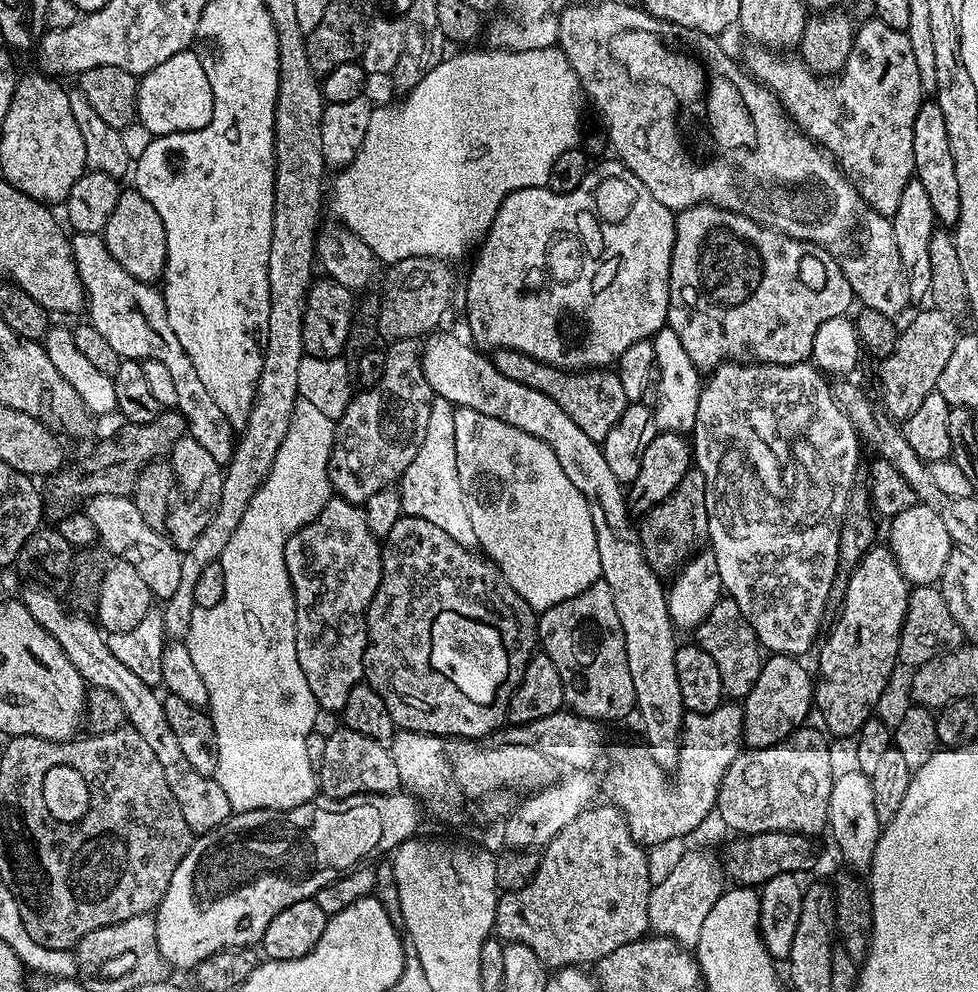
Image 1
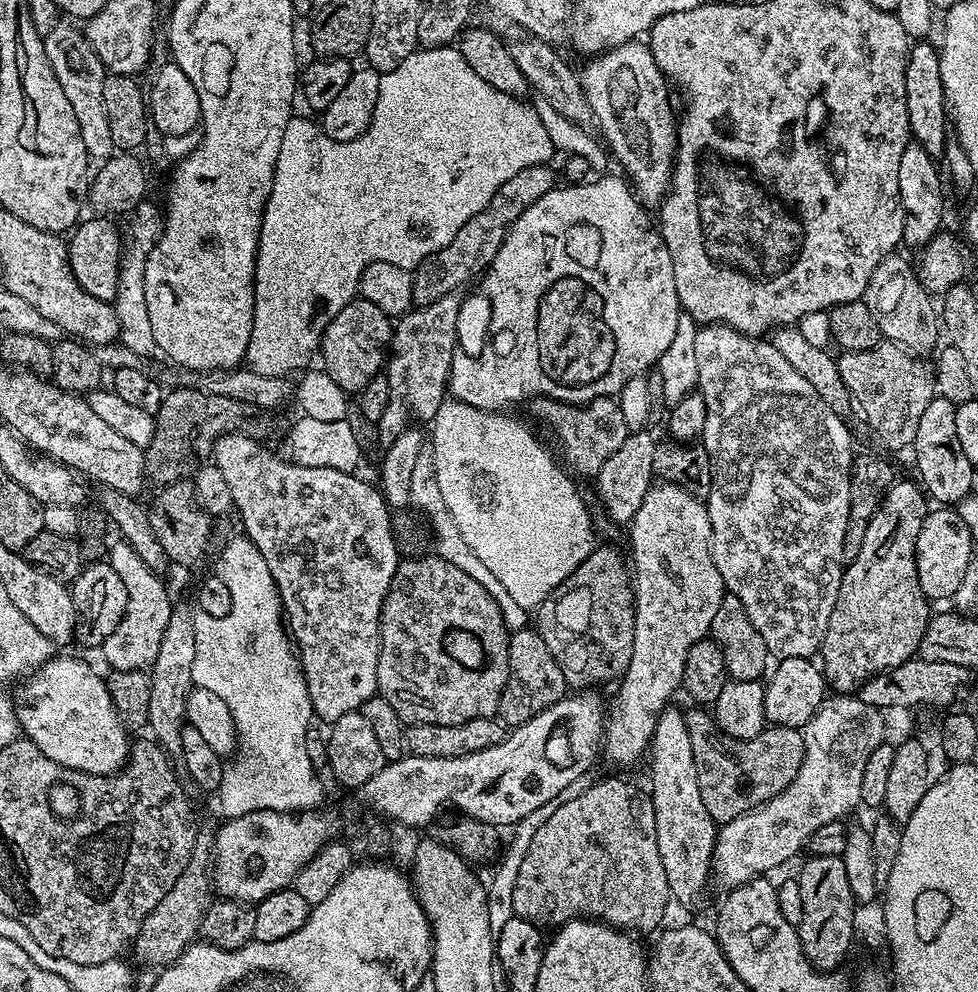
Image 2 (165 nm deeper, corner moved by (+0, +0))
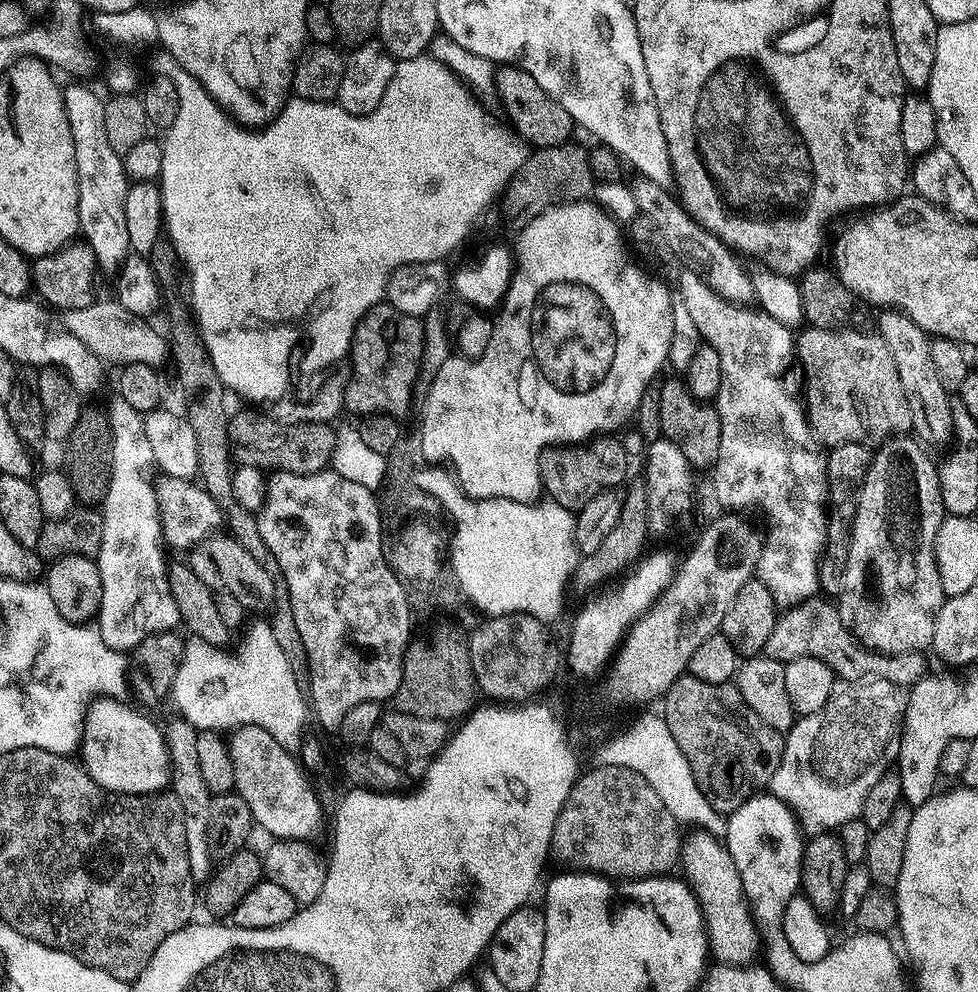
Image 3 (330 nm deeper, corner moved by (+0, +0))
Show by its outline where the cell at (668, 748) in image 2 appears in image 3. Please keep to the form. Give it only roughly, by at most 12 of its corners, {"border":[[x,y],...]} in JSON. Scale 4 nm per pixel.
{"border":[[692,830],[680,864],[713,961],[748,966],[762,948],[734,858]]}

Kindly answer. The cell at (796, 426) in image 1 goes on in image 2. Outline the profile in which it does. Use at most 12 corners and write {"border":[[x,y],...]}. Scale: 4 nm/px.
{"border":[[696,329],[712,557],[773,657],[844,577],[845,417]]}

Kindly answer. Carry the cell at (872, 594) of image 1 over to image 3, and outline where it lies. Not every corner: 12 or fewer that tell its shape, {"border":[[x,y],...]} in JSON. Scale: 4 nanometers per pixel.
{"border":[[919,439],[879,445],[856,498],[841,625],[924,652],[946,515]]}

